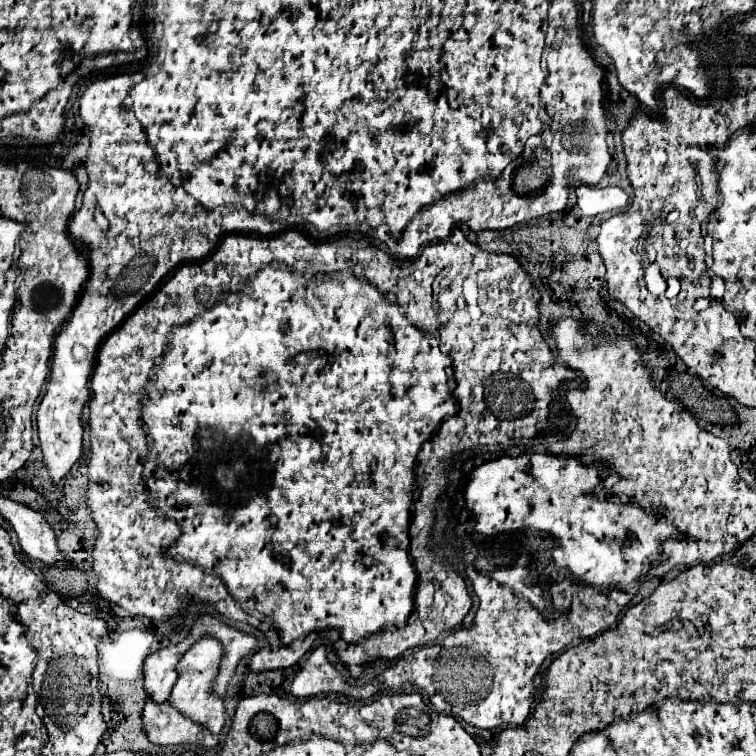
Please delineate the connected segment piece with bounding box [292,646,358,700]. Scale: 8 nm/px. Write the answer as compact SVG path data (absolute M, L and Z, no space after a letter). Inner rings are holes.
M318 646L302 666L302 670L296 674L292 682L292 694L300 700L316 696L316 694L344 694L344 696L356 696L358 688L346 686L340 672L328 662L326 648Z

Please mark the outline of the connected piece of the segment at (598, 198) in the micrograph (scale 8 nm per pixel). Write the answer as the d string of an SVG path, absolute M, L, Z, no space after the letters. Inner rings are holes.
M578 186L576 204L584 216L598 216L610 210L622 210L628 204L628 196L618 186L608 186L608 188Z

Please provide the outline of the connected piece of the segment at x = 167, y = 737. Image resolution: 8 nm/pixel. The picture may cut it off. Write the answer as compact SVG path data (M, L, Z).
M146 702L142 712L142 722L144 722L144 732L152 744L160 746L194 744L202 746L202 750L214 750L218 744L216 736L212 736L202 726L196 726L196 722L190 722L180 712L172 710L168 702L164 702L164 706Z

